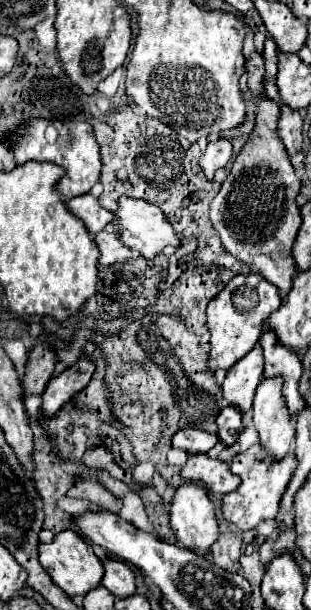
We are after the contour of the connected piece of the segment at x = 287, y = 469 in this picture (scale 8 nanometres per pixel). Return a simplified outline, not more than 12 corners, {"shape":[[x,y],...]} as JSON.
{"shape":[[255,444],[233,458],[241,486],[223,516],[241,530],[277,516],[295,450],[267,458]]}

